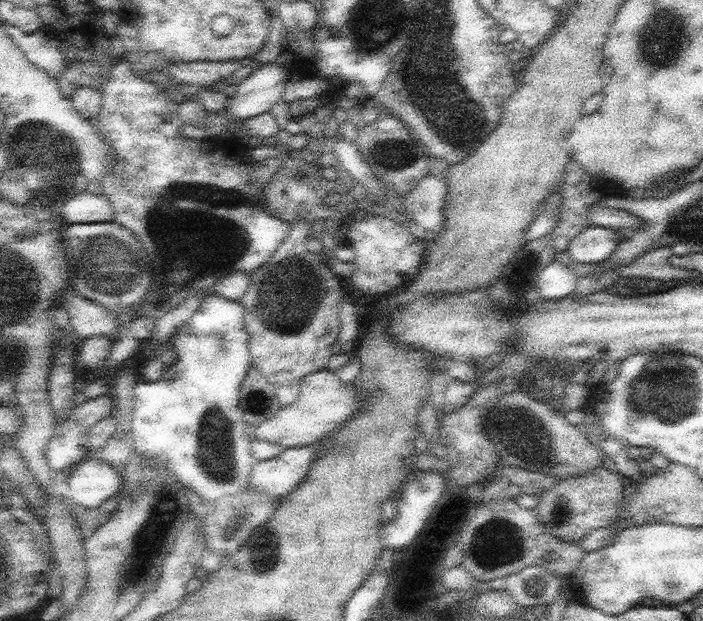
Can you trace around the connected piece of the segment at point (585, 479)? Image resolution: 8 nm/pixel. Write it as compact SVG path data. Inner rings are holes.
M604 465L596 467L592 473L588 475L578 475L575 477L567 477L560 480L553 488L548 489L540 494L541 502L538 504L538 515L542 519L542 525L554 533L558 538L568 543L576 542L580 544L586 534L598 528L609 528L618 517L618 507L620 501L624 498L624 475L620 471L614 472L605 468Z

